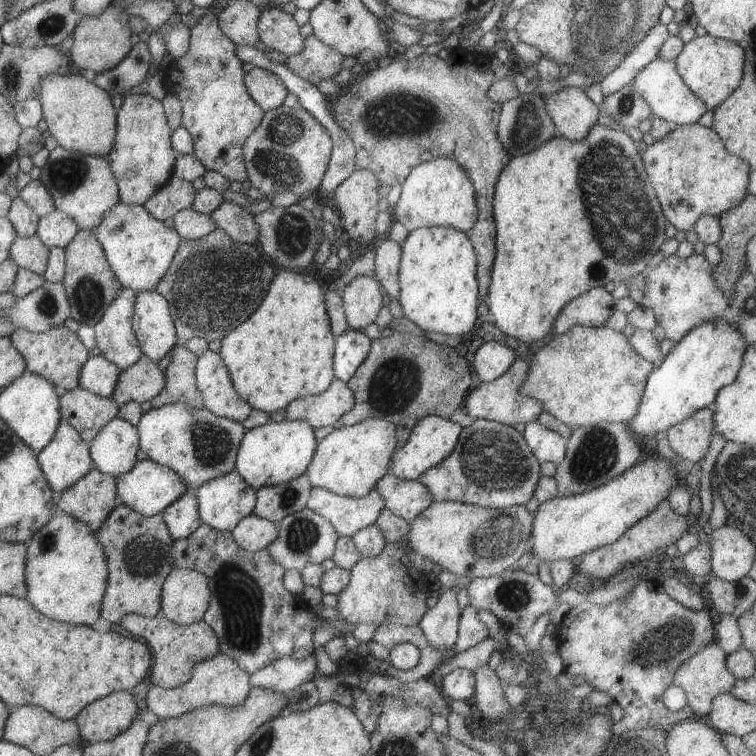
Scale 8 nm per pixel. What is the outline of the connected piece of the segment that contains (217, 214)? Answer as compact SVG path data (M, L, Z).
M223 201L209 216L216 228L223 230L232 241L257 246L258 226L246 208Z

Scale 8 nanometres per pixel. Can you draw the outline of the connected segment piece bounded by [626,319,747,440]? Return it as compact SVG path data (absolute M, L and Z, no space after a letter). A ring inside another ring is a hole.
M707 320L689 329L663 357L663 360L647 375L644 391L638 406L637 414L626 422L632 435L640 440L644 436L654 436L656 432L665 431L693 414L697 409L713 404L717 391L734 381L742 365L746 342L740 330L727 321Z

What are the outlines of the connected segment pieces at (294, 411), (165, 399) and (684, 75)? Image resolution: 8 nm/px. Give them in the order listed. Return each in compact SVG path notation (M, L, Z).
M333 377L321 394L307 395L289 401L285 406L285 420L303 419L312 429L333 424L335 420L351 410L354 405L353 393L346 383Z
M177 342L170 348L169 356L170 361L162 370L165 379L163 390L149 400L150 405L154 409L169 403L180 402L200 409L203 403L194 375L196 356L181 342Z
M706 34L685 43L674 61L681 80L706 104L707 110L713 111L739 86L743 74L744 50L728 40Z

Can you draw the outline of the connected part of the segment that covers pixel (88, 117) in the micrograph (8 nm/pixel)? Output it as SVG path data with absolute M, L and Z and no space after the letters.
M76 70L65 76L55 73L45 75L40 80L38 99L46 129L61 148L103 158L113 148L116 112L111 105L112 97L95 83L87 81Z

